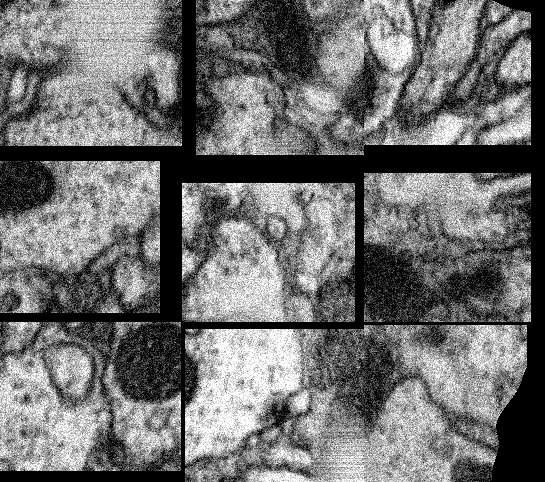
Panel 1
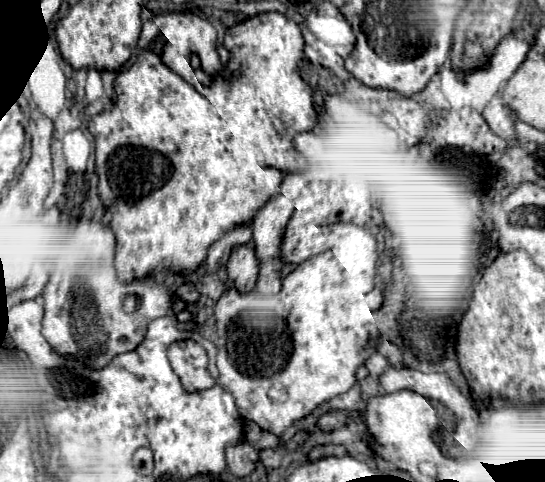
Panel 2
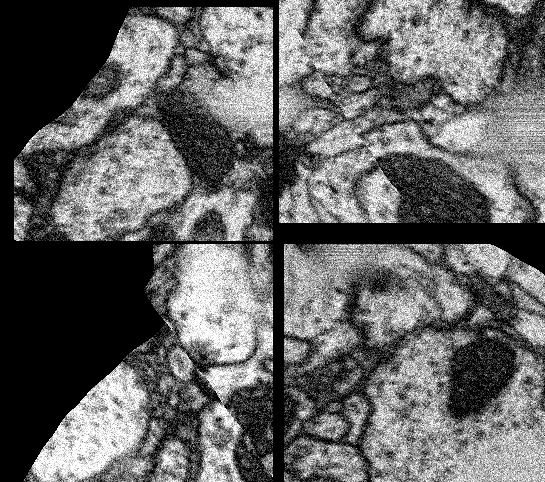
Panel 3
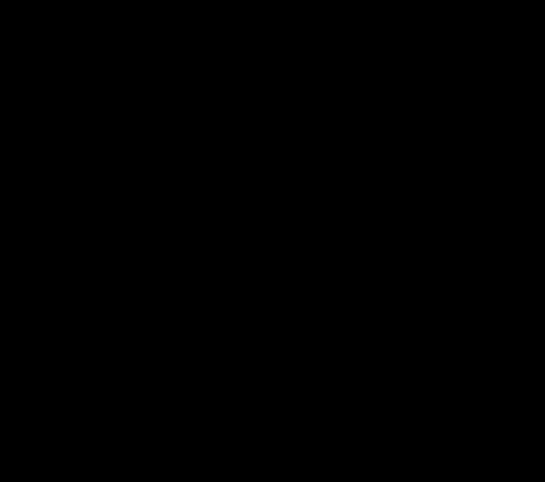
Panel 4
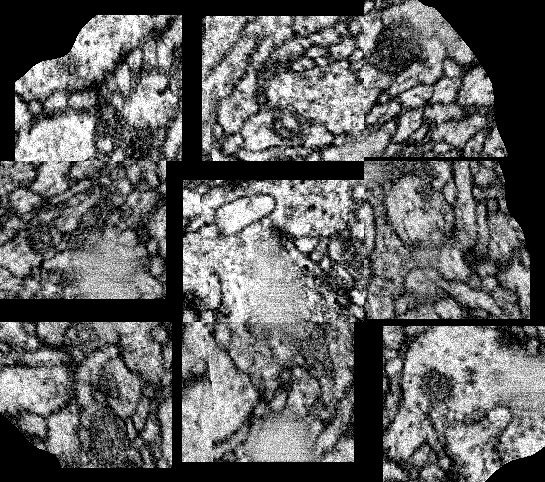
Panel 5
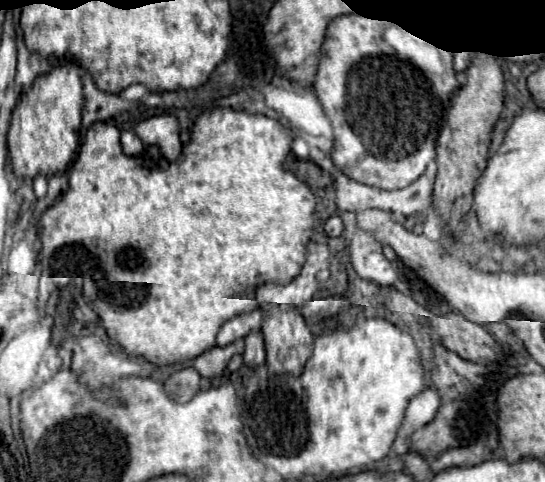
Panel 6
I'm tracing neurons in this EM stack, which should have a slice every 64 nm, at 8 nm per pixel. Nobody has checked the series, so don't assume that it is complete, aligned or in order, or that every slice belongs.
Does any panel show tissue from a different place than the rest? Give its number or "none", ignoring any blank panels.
5

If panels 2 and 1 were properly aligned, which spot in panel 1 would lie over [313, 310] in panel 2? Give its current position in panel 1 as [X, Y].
[227, 361]

